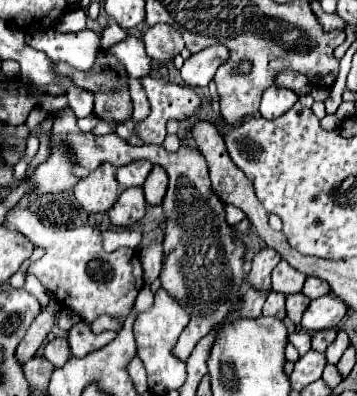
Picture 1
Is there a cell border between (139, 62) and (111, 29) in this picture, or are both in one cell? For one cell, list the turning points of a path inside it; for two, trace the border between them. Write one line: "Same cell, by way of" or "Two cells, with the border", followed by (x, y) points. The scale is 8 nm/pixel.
Two cells, with the border (108, 51), (114, 44), (117, 44), (119, 41), (122, 41), (125, 38), (125, 35), (127, 34)

